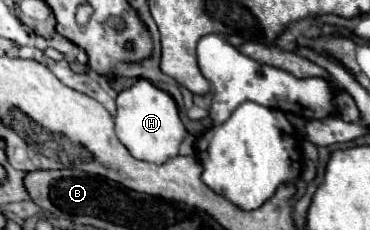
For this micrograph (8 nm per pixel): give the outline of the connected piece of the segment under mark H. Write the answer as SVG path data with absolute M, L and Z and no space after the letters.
M140 79L116 97L116 105L116 135L132 157L152 163L164 163L168 157L178 155L178 147L182 143L182 137L186 135L186 129L178 117L176 103L168 93L160 91L150 81Z

